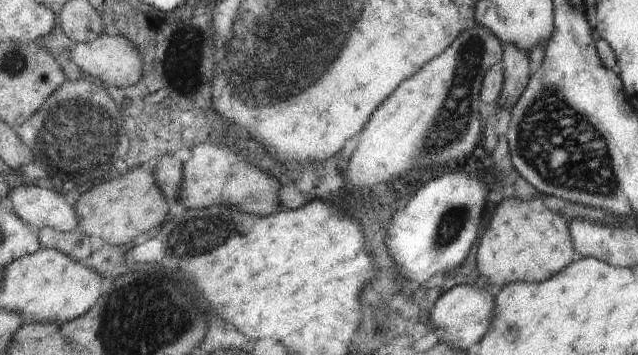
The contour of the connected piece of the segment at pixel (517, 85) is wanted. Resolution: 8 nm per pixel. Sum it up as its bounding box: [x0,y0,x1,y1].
[495,44,528,107]

